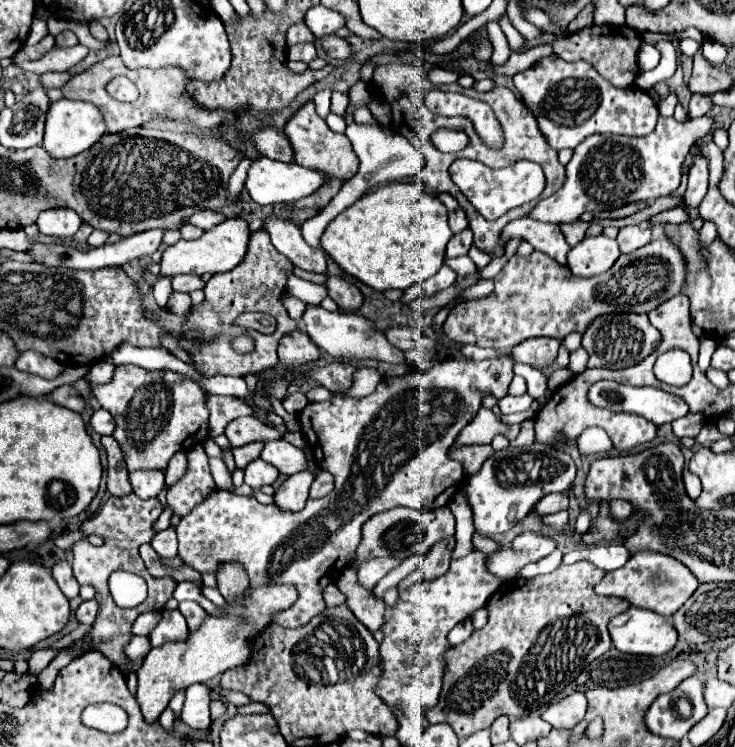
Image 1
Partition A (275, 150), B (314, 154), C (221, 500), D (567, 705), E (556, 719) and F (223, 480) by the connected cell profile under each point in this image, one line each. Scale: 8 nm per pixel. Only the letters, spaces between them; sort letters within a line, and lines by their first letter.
A
B
C
D E
F

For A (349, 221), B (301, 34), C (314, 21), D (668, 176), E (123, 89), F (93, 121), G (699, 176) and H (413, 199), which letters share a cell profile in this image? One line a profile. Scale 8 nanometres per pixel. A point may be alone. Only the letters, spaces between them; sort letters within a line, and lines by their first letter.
A H
B
C
D
E
F
G

